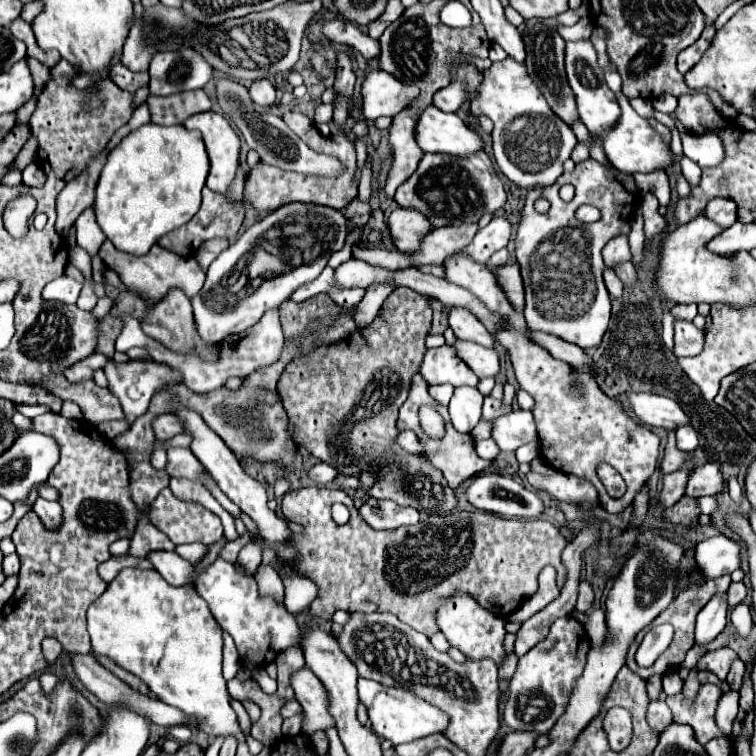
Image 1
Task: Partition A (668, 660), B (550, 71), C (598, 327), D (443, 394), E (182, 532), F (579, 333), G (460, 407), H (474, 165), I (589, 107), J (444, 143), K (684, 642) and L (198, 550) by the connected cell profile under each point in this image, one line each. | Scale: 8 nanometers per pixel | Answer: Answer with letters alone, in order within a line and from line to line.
A K
B
C F
D
E
G
H
I
J
L

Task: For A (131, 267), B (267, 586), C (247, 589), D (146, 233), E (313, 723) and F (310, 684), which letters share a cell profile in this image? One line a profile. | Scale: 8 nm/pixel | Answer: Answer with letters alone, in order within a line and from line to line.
A
B
C
D
E F

